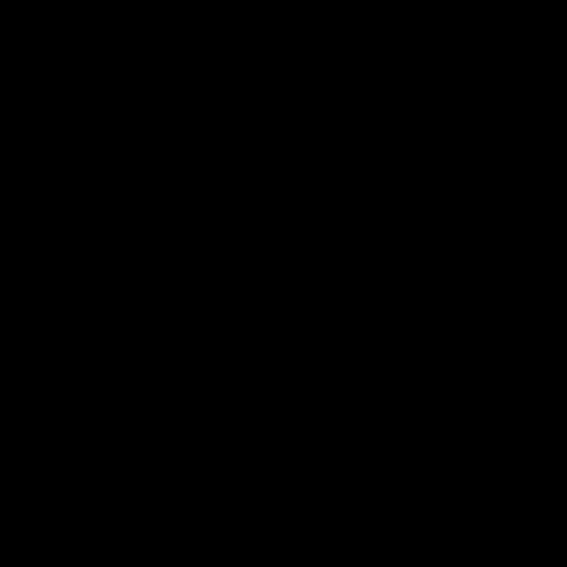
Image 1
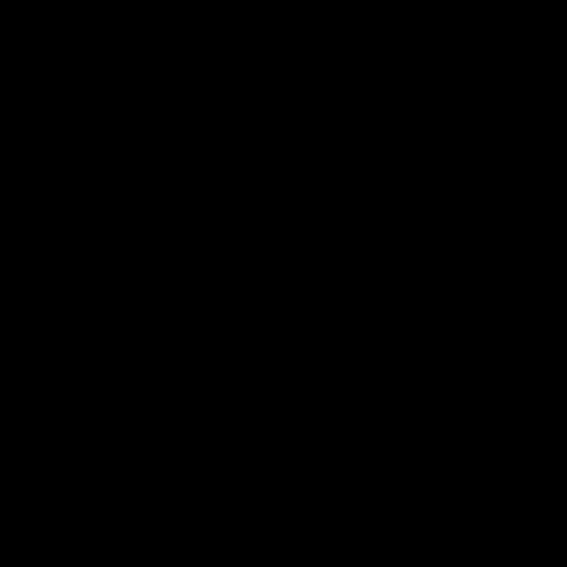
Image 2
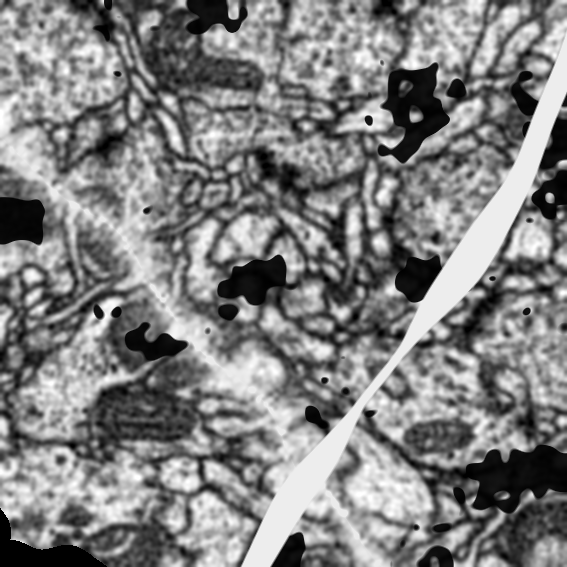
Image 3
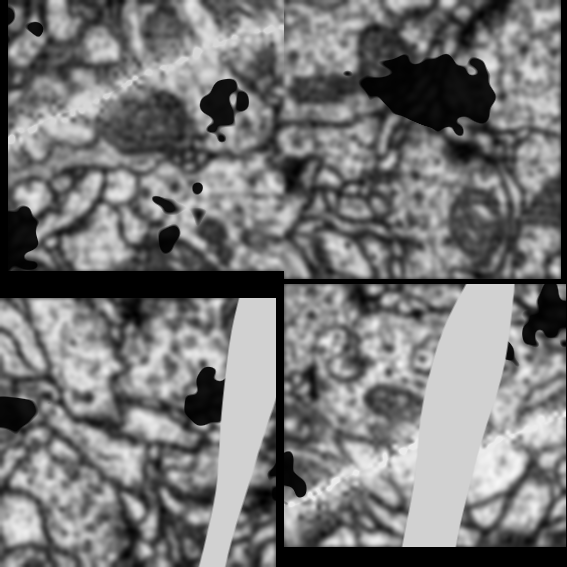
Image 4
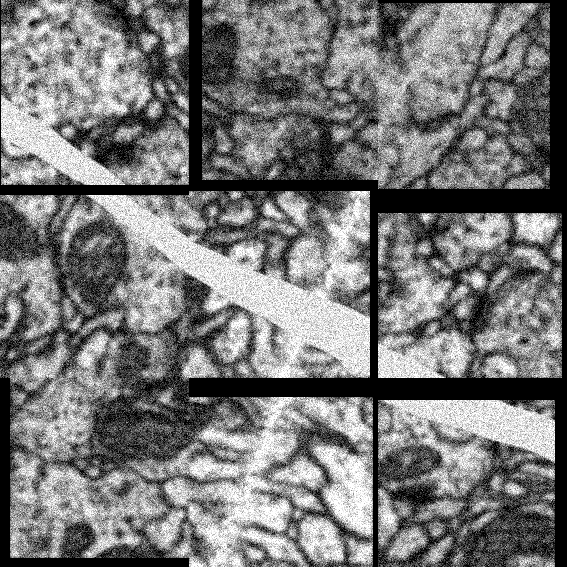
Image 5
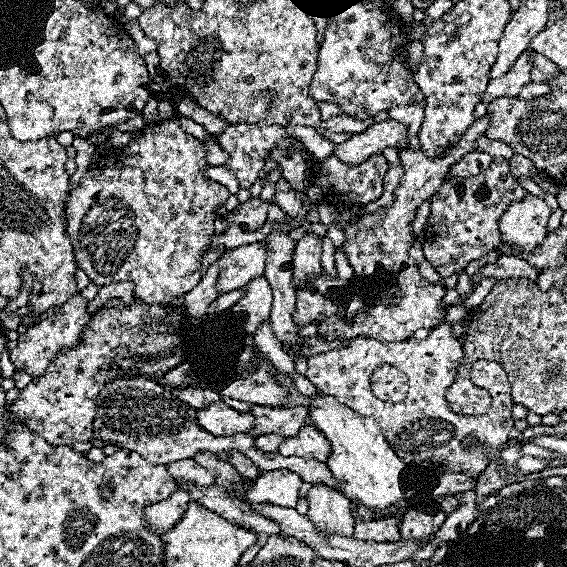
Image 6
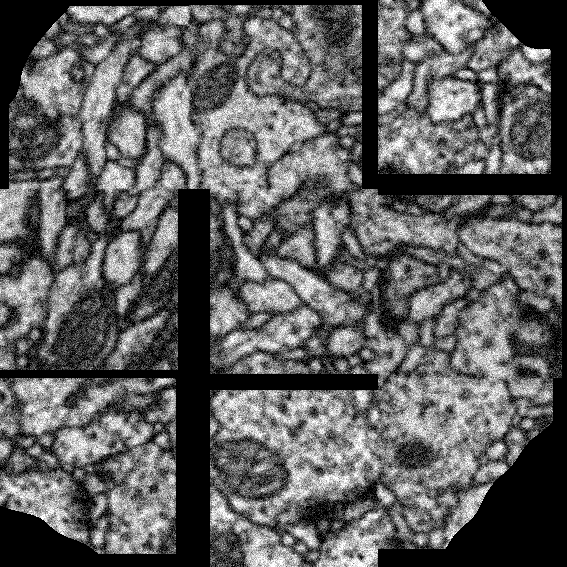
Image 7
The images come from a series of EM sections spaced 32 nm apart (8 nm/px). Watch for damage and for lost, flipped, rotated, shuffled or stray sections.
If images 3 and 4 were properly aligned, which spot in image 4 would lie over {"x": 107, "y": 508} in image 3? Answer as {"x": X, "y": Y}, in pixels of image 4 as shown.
{"x": 181, "y": 221}

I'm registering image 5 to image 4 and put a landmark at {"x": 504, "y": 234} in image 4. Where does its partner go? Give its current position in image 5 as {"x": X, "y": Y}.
{"x": 66, "y": 269}

